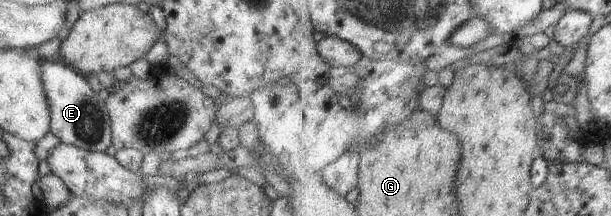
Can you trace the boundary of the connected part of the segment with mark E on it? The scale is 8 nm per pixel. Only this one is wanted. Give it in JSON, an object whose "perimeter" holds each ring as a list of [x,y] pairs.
{"perimeter":[[[50,57],[39,62],[39,76],[49,111],[49,131],[63,144],[86,151],[104,152],[111,144],[111,121],[105,100],[92,91],[85,77],[62,59]]]}

